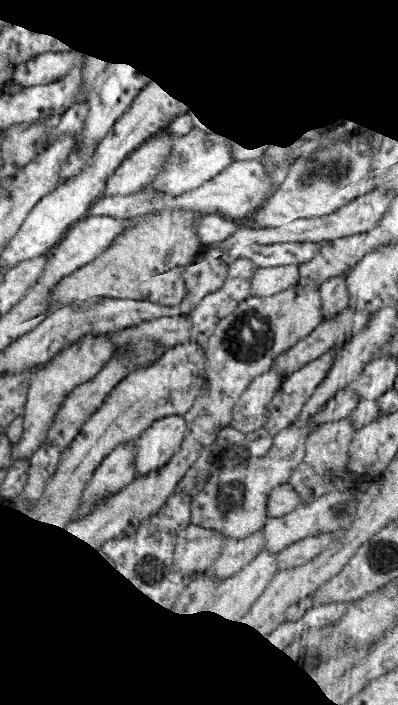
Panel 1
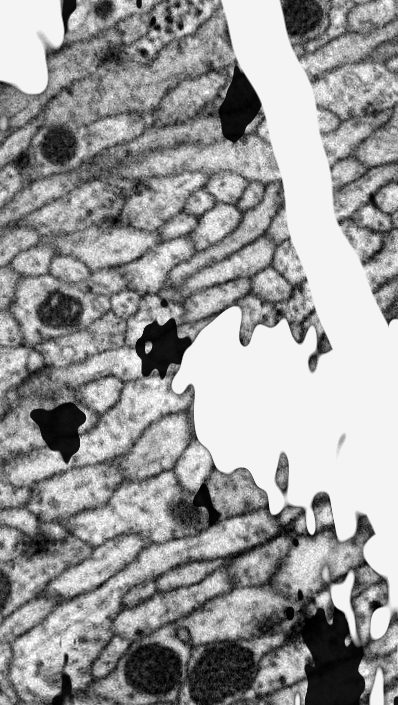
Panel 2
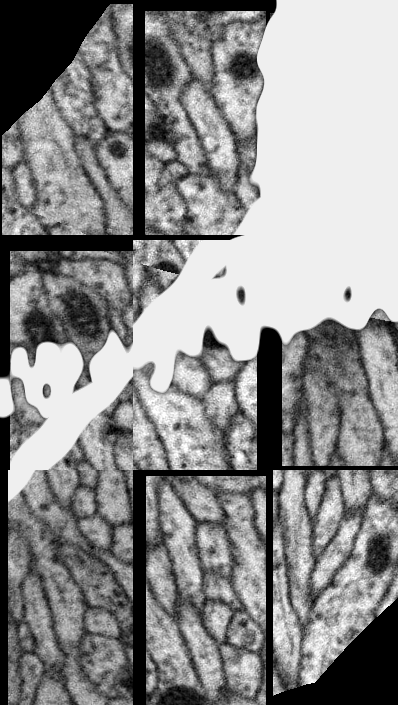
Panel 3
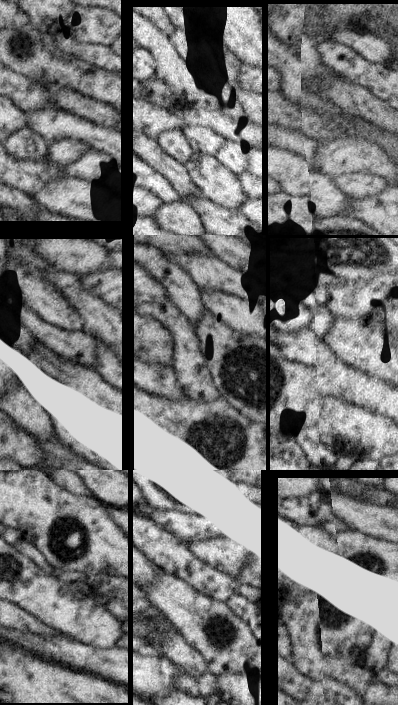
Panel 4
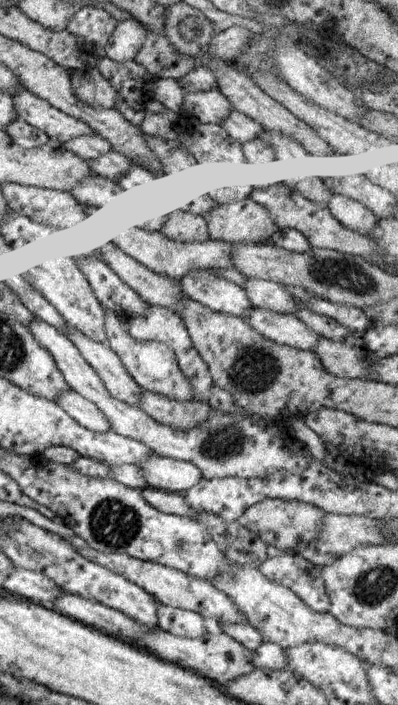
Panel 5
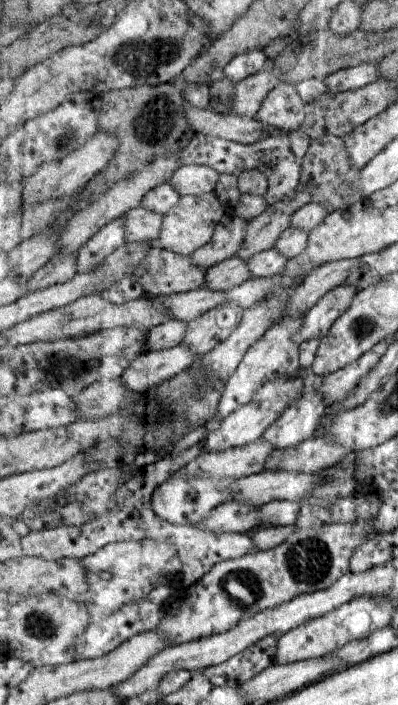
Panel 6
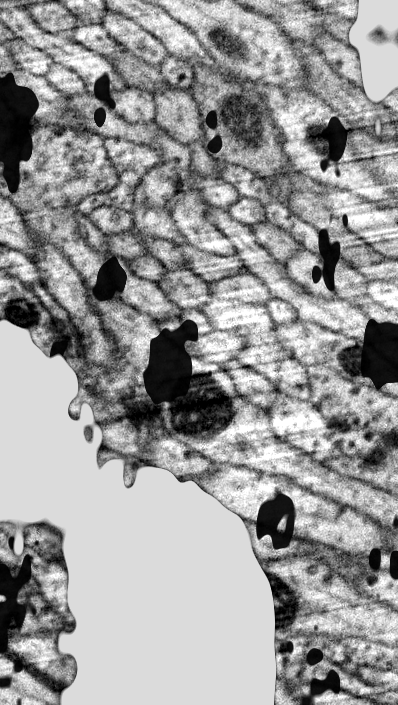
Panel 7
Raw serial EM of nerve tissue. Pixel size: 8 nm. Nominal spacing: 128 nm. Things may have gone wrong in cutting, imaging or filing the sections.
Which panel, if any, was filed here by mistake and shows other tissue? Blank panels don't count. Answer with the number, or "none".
none

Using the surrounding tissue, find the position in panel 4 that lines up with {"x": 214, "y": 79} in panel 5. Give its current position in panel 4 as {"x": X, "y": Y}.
{"x": 222, "y": 119}

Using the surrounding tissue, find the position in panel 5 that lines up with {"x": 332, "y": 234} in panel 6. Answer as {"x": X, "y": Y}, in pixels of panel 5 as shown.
{"x": 80, "y": 170}

